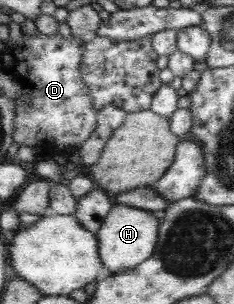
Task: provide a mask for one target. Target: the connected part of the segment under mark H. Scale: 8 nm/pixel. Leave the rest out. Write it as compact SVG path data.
M114 203L97 233L102 262L110 271L110 275L138 268L144 261L150 260L157 248L160 227L161 218L158 213Z

